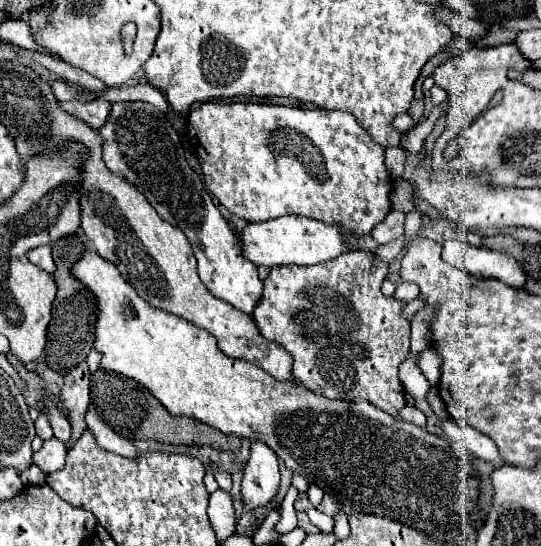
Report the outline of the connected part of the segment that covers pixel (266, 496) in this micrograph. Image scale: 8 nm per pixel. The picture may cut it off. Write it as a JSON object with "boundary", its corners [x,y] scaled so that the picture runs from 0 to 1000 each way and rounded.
{"boundary":[[[466,810],[466,832],[447,872],[447,923],[458,934],[506,930],[518,897],[514,839],[484,810]]]}

